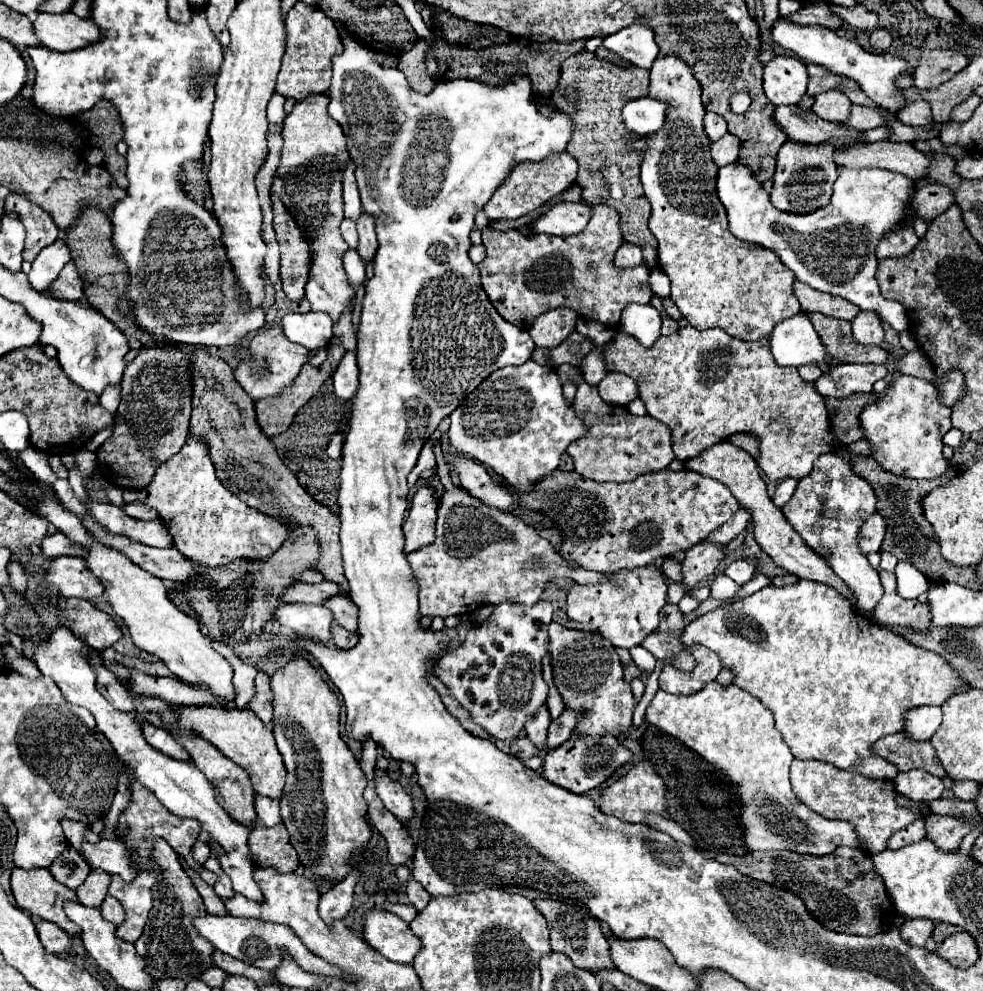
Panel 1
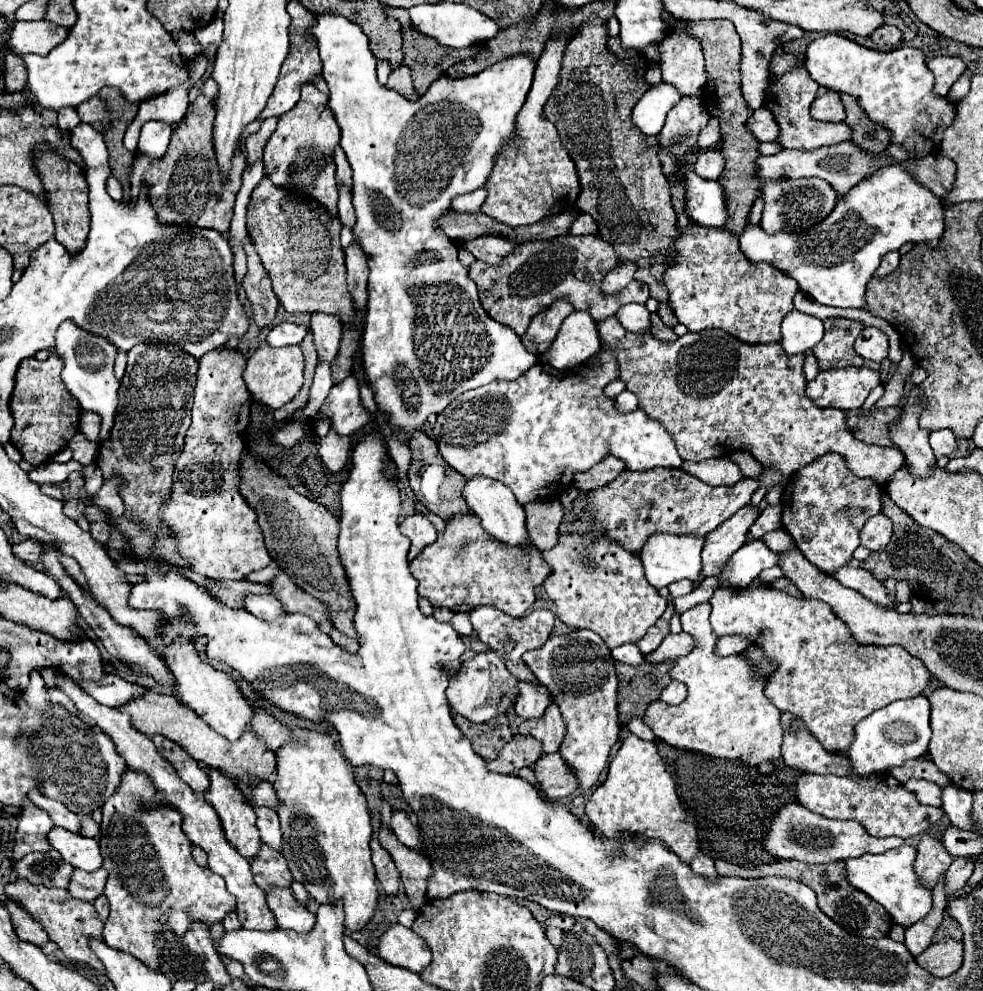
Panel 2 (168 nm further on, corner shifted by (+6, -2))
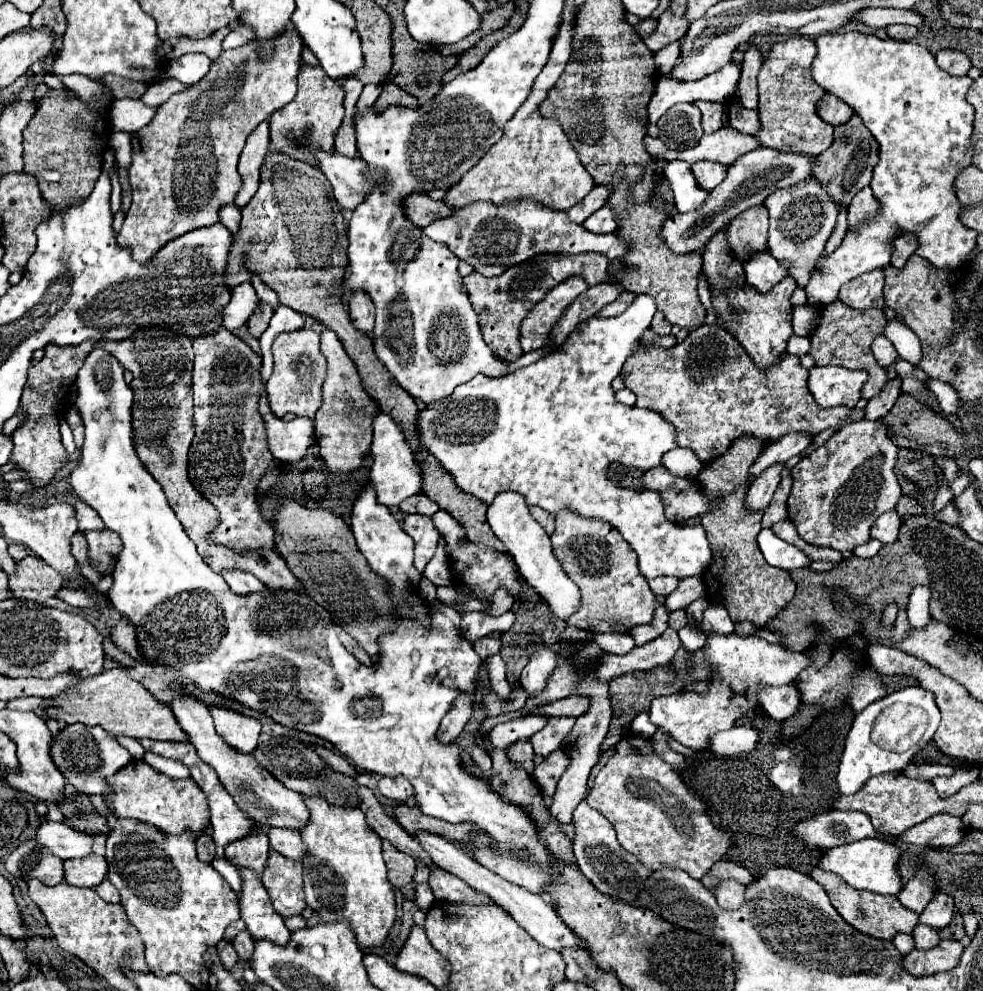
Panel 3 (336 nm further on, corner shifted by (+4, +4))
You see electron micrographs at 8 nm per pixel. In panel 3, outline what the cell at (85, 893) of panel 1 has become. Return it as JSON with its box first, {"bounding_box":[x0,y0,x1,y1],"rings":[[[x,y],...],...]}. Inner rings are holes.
{"bounding_box":[64,854,108,888],"rings":[[[90,854],[88,858],[76,858],[64,862],[66,882],[80,888],[96,888],[108,874],[108,864],[104,856]]]}

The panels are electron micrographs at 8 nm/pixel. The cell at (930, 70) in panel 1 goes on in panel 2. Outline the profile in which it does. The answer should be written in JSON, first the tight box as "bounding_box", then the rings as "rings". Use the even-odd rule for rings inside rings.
{"bounding_box":[928,56,966,96],"rings":[[[936,56],[936,58],[928,60],[928,68],[936,76],[934,92],[938,92],[940,96],[946,96],[948,90],[952,88],[952,84],[966,70],[966,64],[960,58],[954,58],[954,56]]]}

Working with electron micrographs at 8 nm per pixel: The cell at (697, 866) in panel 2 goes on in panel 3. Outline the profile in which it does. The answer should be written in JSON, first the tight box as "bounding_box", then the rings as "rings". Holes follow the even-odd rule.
{"bounding_box":[714,880,746,910],"rings":[[[722,880],[714,888],[714,896],[724,910],[734,910],[740,908],[744,902],[744,888],[746,886],[736,880]]]}

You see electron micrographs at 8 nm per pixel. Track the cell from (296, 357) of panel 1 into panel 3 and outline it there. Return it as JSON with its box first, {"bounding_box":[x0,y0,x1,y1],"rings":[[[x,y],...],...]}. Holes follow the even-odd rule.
{"bounding_box":[266,328,326,418],"rings":[[[308,328],[278,334],[272,344],[272,354],[274,354],[274,372],[266,384],[272,412],[280,418],[288,412],[296,416],[314,418],[316,410],[320,408],[320,388],[326,372],[326,360],[320,352],[320,336]]]}

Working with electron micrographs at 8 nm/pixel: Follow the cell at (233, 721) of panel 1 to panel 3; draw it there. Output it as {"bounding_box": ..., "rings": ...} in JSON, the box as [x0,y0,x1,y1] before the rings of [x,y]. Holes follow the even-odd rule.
{"bounding_box":[36,668,188,742],"rings":[[[124,668],[104,670],[98,676],[88,676],[66,694],[56,698],[44,698],[42,704],[36,708],[40,718],[54,718],[64,720],[66,724],[88,724],[88,726],[102,726],[110,734],[118,736],[132,736],[132,738],[154,738],[154,740],[172,740],[172,742],[186,742],[188,734],[180,730],[174,712],[168,704],[158,702],[140,682],[132,680]]]}

